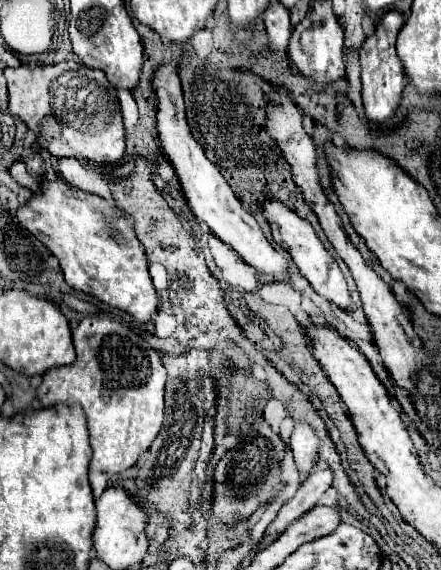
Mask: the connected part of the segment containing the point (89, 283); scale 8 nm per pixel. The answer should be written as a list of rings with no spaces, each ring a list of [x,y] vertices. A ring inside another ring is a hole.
[[[45,179],[41,195],[33,195],[27,205],[19,207],[17,219],[59,259],[69,287],[123,309],[139,323],[153,319],[159,309],[159,297],[147,271],[147,257],[119,207],[113,209],[99,195],[69,187],[63,179]]]

